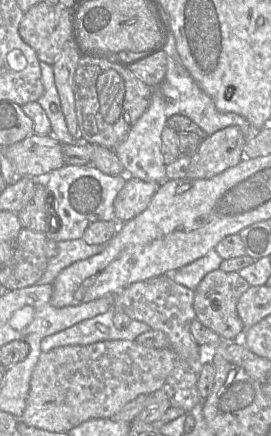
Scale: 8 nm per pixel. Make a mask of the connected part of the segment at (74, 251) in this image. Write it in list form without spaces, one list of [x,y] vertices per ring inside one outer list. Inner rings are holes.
[[[83,238],[58,241],[58,254],[48,259],[47,268],[38,285],[52,284],[56,276],[76,261],[85,260],[105,249],[107,244],[90,245]]]

